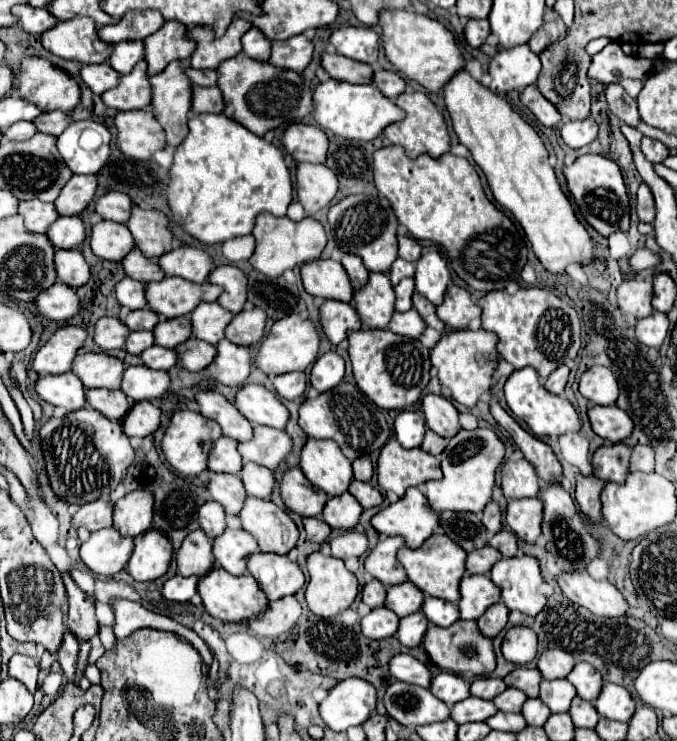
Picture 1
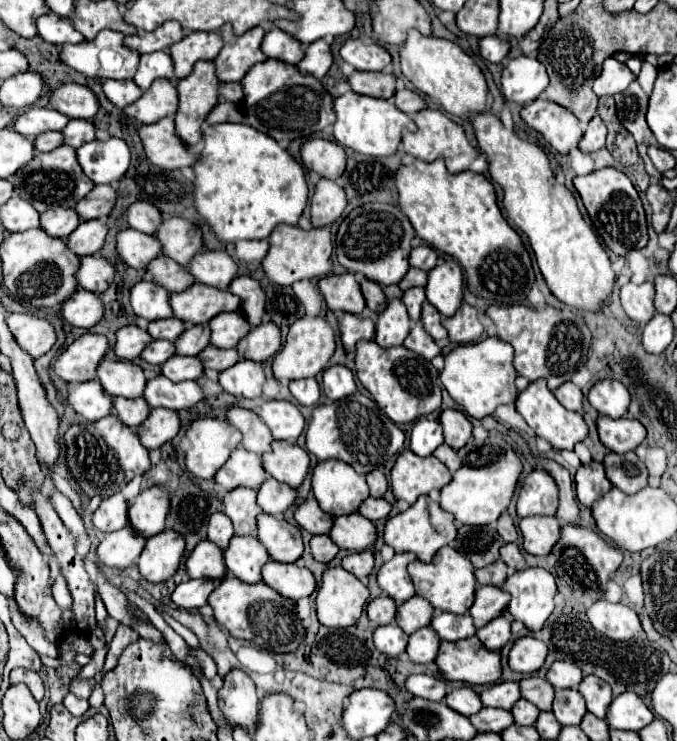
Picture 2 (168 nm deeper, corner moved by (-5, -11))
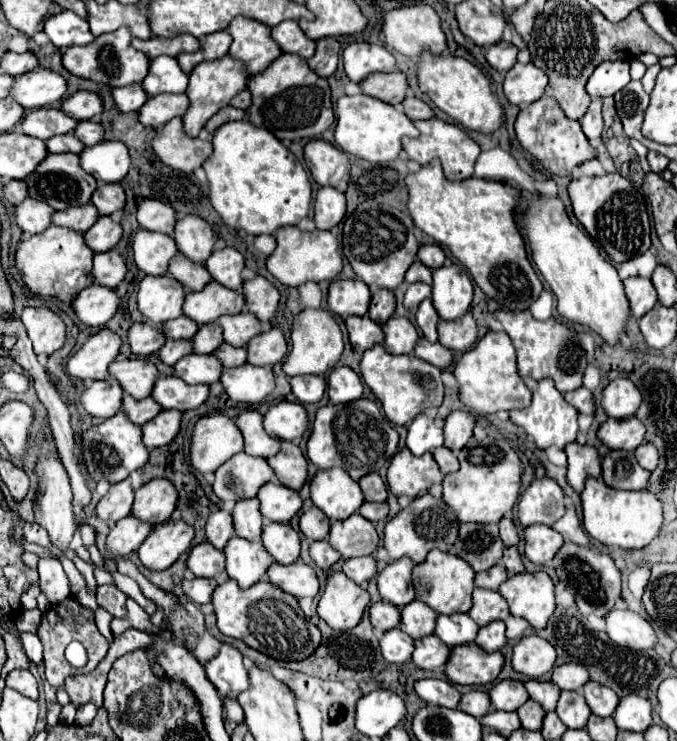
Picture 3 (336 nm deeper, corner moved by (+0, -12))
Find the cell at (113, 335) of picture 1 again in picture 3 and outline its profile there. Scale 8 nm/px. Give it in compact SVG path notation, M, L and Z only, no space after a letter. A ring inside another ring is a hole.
M133 324L129 328L129 346L131 352L139 358L147 358L151 354L155 354L163 344L165 344L165 336L161 330L155 330L147 324Z

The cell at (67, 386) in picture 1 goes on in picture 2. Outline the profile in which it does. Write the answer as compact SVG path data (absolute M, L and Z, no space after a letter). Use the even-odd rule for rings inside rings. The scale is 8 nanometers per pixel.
M86 381L68 389L66 401L82 419L98 421L106 417L112 409L112 395L104 393L104 387L98 381Z

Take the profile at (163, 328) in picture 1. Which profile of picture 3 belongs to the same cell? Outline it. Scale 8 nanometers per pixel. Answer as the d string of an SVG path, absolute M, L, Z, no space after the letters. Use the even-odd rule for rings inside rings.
M215 322L203 324L199 328L199 332L191 338L191 342L193 342L193 352L195 354L211 354L223 342L221 328Z

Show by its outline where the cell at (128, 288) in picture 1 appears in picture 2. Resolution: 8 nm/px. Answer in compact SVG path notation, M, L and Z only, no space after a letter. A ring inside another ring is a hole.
M140 281L132 287L132 309L138 317L148 319L148 321L158 321L172 317L172 307L170 307L170 293L154 283L154 281Z

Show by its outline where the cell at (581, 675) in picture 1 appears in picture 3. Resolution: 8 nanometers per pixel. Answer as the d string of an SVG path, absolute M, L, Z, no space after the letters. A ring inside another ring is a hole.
M591 680L581 688L581 694L587 700L591 712L601 718L609 718L615 712L617 702L619 702L617 694L611 688L607 688L603 684L595 684Z

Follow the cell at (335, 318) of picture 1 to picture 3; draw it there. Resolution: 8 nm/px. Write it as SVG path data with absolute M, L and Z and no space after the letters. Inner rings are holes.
M349 316L345 318L345 326L349 332L349 342L355 352L365 352L373 348L377 342L383 342L383 330L369 316Z

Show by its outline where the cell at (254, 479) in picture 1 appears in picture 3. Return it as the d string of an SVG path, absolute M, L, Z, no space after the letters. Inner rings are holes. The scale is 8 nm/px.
M267 482L263 488L259 488L257 494L261 502L261 514L263 518L271 522L289 522L301 508L299 492L285 488L279 482Z

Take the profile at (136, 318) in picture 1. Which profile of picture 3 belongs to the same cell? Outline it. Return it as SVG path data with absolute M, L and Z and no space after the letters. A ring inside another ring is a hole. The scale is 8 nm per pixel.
M179 316L179 318L175 318L175 320L165 322L165 324L161 326L161 330L163 330L165 338L175 338L175 340L185 338L185 340L189 340L189 338L195 336L195 332L199 330L199 326L197 326L191 318Z

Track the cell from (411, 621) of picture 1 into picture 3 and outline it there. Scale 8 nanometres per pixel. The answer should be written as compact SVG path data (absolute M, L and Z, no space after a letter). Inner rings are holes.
M429 634L425 638L415 640L415 650L413 650L413 664L423 670L435 670L447 662L449 648L435 636Z

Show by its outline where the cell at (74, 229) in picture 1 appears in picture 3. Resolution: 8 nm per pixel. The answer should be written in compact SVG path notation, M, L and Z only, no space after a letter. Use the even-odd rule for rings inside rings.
M101 216L87 232L85 232L85 240L87 246L93 252L107 252L111 250L121 238L121 226L119 222L115 222L109 216Z

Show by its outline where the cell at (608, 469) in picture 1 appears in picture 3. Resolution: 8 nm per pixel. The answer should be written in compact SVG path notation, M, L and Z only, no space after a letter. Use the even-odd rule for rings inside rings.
M609 450L603 456L603 480L617 490L641 490L649 482L649 472L639 466L633 452Z

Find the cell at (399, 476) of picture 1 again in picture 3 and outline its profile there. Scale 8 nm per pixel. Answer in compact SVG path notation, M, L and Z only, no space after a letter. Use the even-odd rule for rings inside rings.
M401 448L387 470L389 492L395 496L417 498L419 494L427 494L431 484L441 484L443 474L431 456L431 452L423 456L413 456L409 448Z

